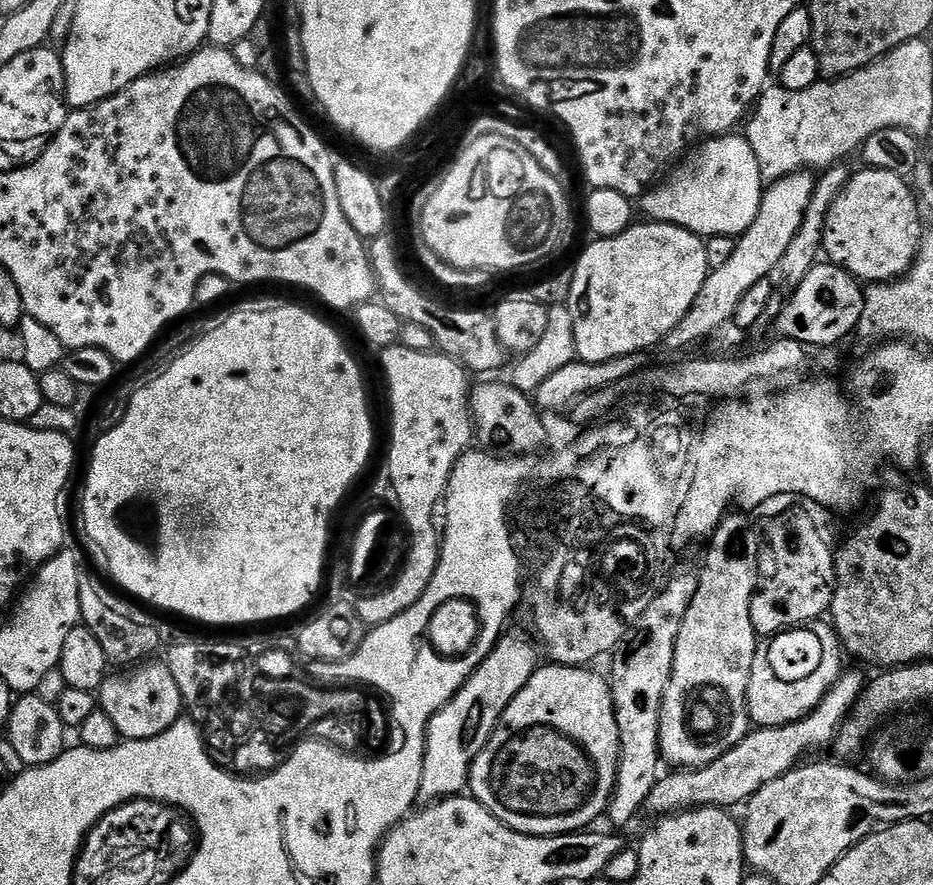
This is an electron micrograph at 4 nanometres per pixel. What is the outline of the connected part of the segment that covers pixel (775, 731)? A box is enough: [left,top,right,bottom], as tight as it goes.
[644,671,866,818]

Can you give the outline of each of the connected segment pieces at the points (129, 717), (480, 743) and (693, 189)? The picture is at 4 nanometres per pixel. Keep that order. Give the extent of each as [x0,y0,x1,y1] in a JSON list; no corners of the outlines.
[[98,662,186,740],[419,635,538,802],[642,135,766,238]]

